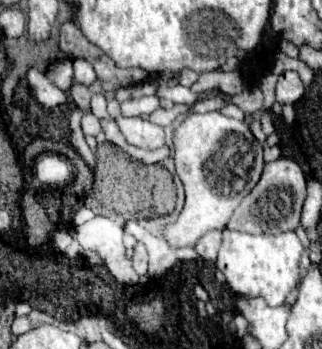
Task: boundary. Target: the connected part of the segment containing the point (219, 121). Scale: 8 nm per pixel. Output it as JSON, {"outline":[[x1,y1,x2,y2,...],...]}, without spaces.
{"outline":[[220,112,186,114,174,132,176,174,184,184,186,204,176,224,164,228,164,236,172,246,194,246,206,232,222,230,234,208,258,184,264,168,262,144,250,128]]}

